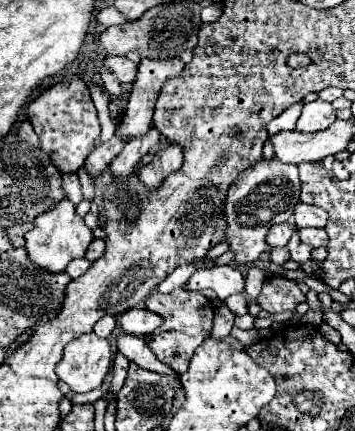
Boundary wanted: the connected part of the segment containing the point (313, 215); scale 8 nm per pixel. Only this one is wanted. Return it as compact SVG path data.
M299 203L295 207L293 217L295 217L295 223L299 229L303 229L303 227L325 227L325 223L327 223L327 213L321 207L305 205L305 203Z

